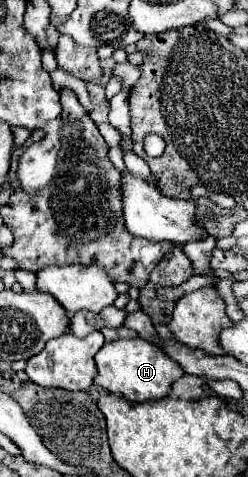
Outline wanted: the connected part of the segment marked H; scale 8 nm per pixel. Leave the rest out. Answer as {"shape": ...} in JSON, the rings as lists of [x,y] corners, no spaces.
{"shape":[[[127,338],[127,340],[113,340],[107,342],[95,356],[97,362],[97,376],[95,384],[103,386],[105,390],[123,396],[129,402],[147,402],[147,400],[161,400],[171,394],[171,384],[181,378],[185,372],[177,362],[167,358],[167,354],[143,340],[143,338]]]}

